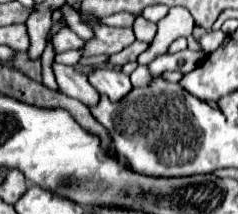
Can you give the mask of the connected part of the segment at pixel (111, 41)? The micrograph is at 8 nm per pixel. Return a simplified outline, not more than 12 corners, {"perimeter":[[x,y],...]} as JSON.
{"perimeter":[[97,26],[85,56],[115,54],[135,42],[131,28]]}

